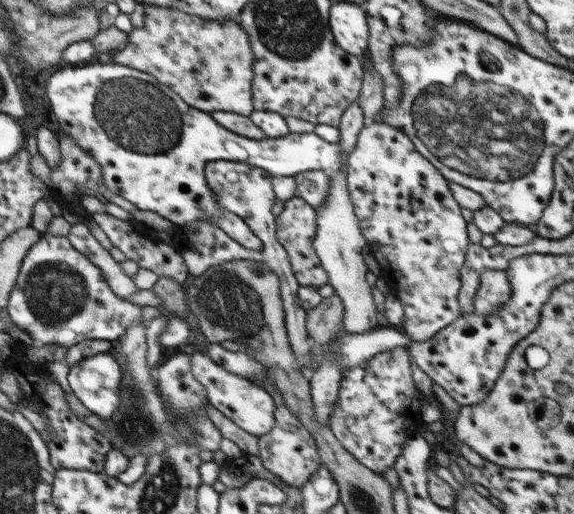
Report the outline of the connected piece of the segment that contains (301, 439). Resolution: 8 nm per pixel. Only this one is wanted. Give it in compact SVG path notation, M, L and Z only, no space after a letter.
M284 404L276 406L274 419L275 426L271 428L271 431L258 437L258 456L267 471L274 473L288 485L301 488L322 463L318 447L309 431L291 413L289 407L285 407Z

